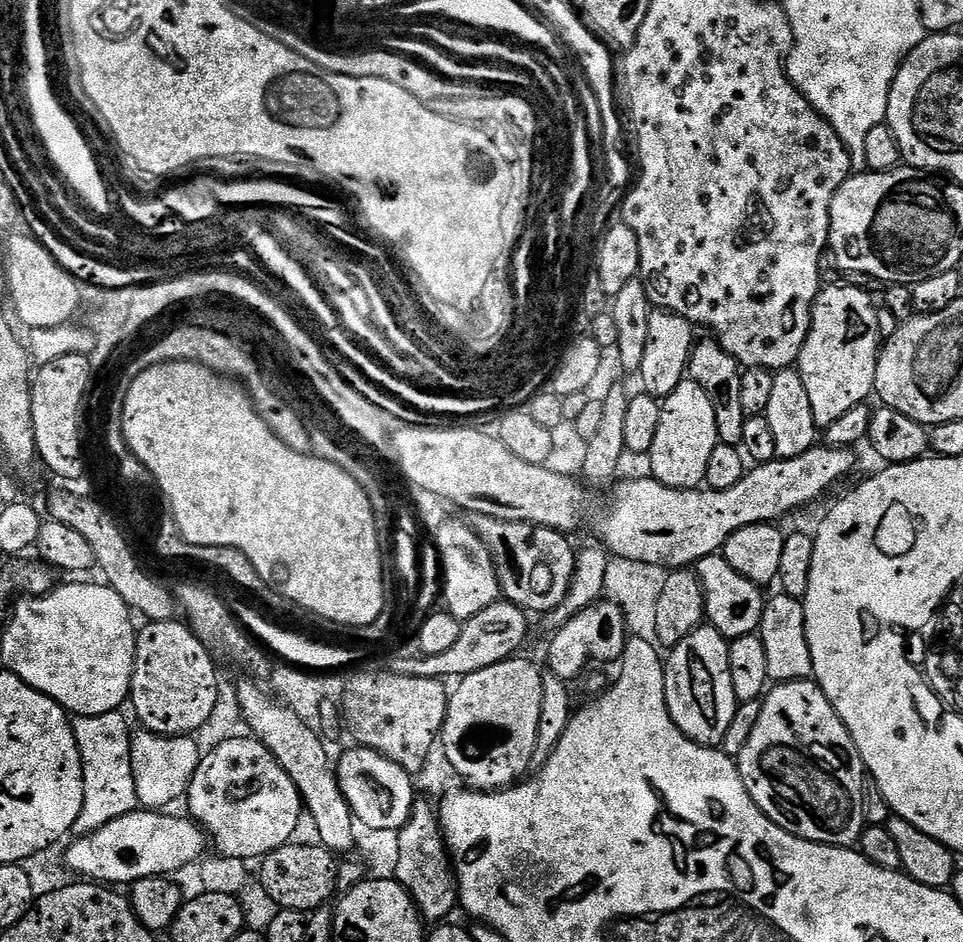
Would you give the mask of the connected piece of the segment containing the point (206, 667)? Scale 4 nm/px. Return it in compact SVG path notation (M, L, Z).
M183 619L148 622L144 626L136 633L136 652L132 656L130 708L132 704L141 729L156 732L159 736L192 736L210 718L218 702L222 676L216 673L217 661Z

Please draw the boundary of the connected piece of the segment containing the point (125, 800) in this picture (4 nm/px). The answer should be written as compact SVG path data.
M117 710L97 716L78 716L72 720L72 733L80 751L84 775L84 801L74 829L76 836L84 836L106 826L106 822L114 818L137 811L134 770L130 762L133 733L128 732L128 720L124 714Z

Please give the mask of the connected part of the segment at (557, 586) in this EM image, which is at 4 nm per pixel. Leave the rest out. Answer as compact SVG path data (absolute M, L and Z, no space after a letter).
M476 516L470 526L479 534L494 562L500 595L507 603L515 604L528 614L547 614L564 601L576 569L577 554L565 533L546 526L489 516Z

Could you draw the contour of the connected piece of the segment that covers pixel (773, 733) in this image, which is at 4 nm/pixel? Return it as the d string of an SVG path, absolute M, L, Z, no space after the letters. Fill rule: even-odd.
M815 679L791 680L785 684L776 684L767 689L766 695L763 697L760 705L758 722L754 725L754 730L750 733L750 738L746 738L746 746L742 746L742 750L740 751L738 767L740 769L740 777L750 794L750 798L782 830L786 830L798 838L809 840L815 844L852 846L859 841L866 827L866 821L864 821L864 780L866 784L866 769L862 758L858 754L858 750L854 746L854 742L850 738L850 734L846 730L846 726L842 722L842 718L838 718L834 706L830 706L826 694L820 689Z

